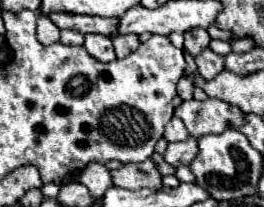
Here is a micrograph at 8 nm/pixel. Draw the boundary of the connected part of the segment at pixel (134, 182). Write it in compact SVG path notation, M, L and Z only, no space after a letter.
M146 158L138 164L124 164L118 170L110 170L112 182L126 190L140 190L140 188L160 188L162 176L152 162L152 158Z

